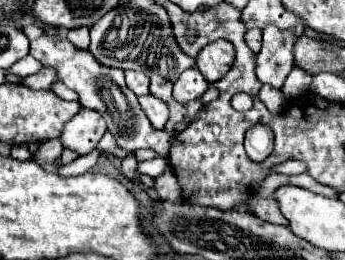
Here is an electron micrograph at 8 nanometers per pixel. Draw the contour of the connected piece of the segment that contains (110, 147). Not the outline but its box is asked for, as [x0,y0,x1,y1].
[97,131,129,159]

